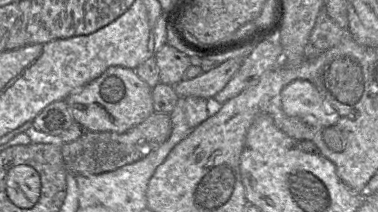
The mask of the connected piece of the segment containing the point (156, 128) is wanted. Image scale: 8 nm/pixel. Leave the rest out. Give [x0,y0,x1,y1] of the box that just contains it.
[61,112,171,176]

